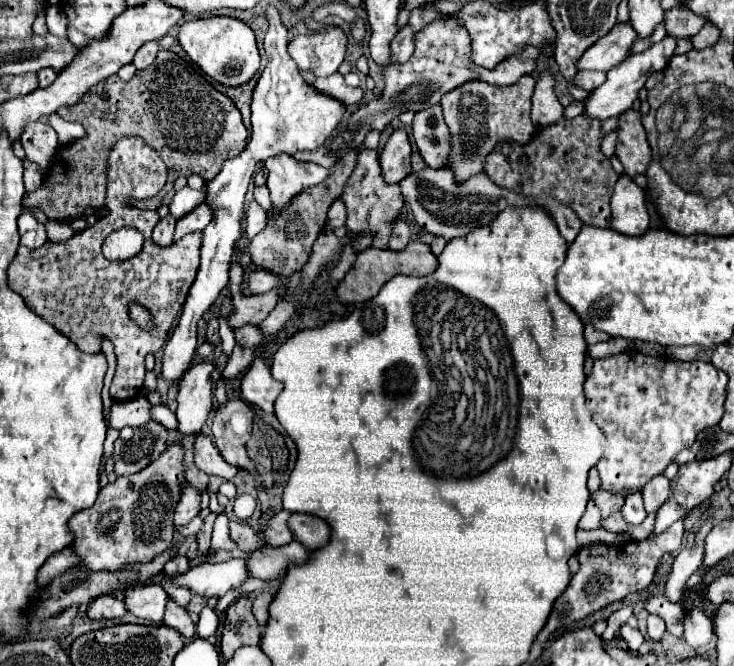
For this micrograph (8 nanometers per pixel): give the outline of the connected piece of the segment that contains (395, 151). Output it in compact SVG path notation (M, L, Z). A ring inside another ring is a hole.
M402 128L394 130L378 158L382 176L388 184L400 184L410 174L410 152L408 134Z

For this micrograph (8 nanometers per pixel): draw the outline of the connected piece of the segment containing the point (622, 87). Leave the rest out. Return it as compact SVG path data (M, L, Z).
M666 36L662 42L652 44L648 50L628 56L622 64L618 64L616 68L612 68L608 72L608 78L602 86L598 86L596 90L590 92L588 100L584 100L584 114L592 120L606 120L610 116L620 116L622 112L632 108L632 102L638 98L638 90L644 86L648 74L664 70L664 66L668 64L668 60L674 54L674 48L676 48L676 40L672 40L672 36Z

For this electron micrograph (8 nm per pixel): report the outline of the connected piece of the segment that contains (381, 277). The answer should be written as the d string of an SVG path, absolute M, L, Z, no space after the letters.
M412 240L408 244L408 248L404 248L404 252L392 252L392 250L376 250L376 248L368 248L364 252L358 254L356 262L352 264L350 272L344 276L344 280L338 284L336 288L336 298L342 304L358 304L358 302L366 302L370 298L374 298L380 288L394 276L398 274L406 274L406 276L428 276L432 272L436 272L438 268L438 260L432 254L430 246L426 246L420 240Z

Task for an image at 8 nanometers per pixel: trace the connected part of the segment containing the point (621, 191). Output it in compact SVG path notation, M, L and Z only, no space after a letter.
M620 176L612 200L610 228L626 236L642 236L648 230L650 218L646 210L644 190L638 188L630 176Z

